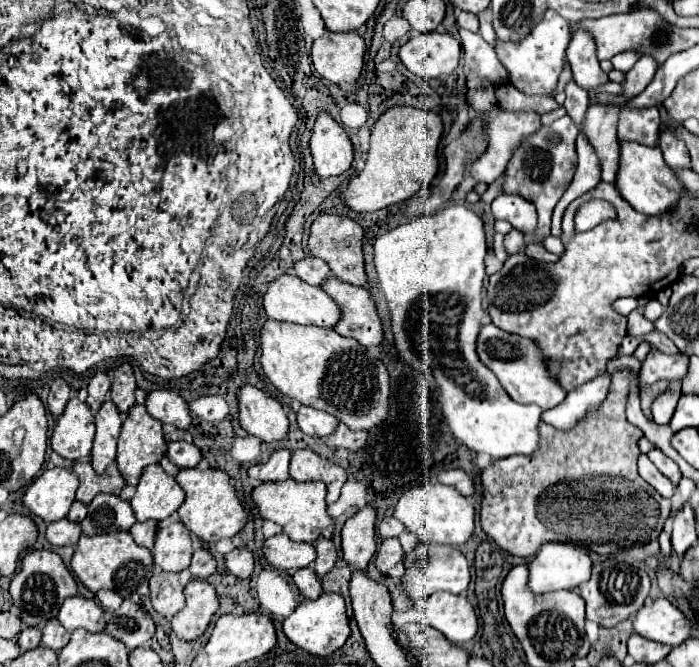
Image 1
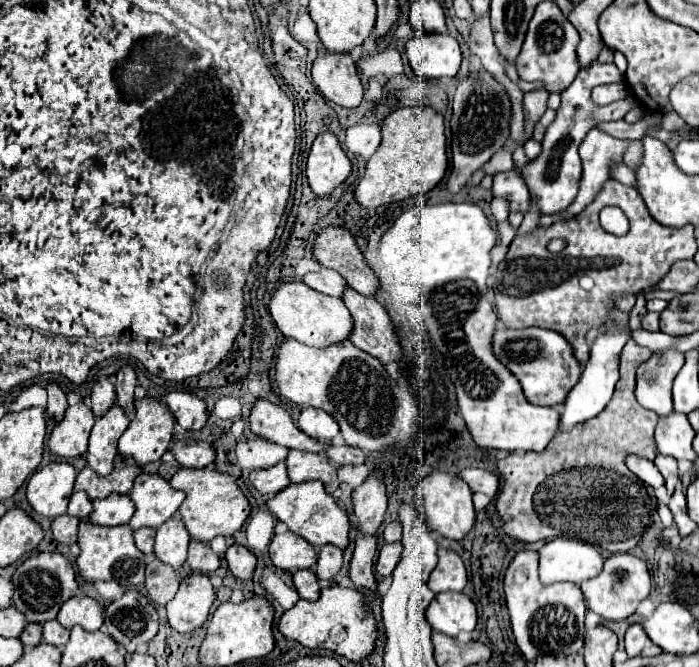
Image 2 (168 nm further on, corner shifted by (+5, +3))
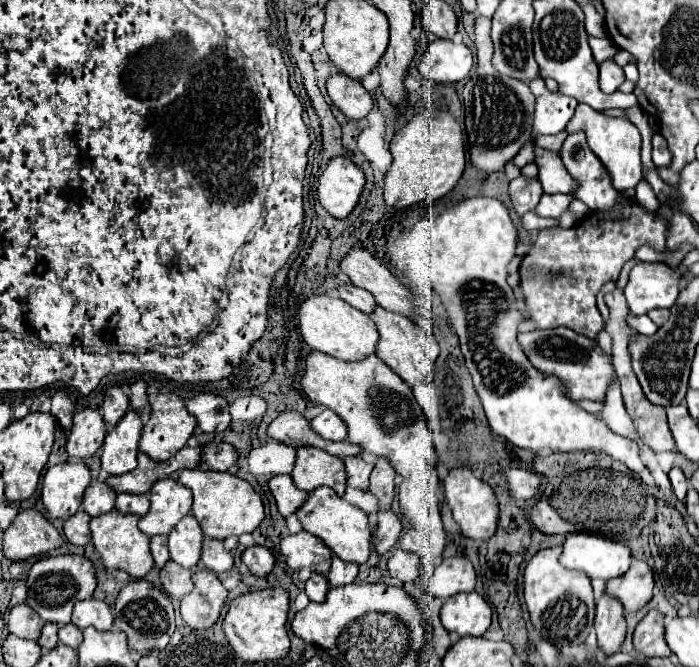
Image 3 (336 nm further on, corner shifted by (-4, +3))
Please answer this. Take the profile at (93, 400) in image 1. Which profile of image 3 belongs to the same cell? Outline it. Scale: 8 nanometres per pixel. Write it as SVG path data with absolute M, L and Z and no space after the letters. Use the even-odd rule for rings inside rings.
M108 386L104 402L102 402L102 416L106 422L106 428L112 430L116 426L116 422L128 412L128 396L122 392L120 386Z

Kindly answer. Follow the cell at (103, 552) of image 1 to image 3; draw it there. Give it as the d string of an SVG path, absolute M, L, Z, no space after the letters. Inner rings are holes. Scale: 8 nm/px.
M110 510L110 512L90 520L92 544L100 552L104 568L106 570L124 570L132 580L144 578L154 566L154 560L152 560L152 554L150 554L150 546L148 546L150 538L144 532L140 532L138 518L140 516L122 516L120 512Z

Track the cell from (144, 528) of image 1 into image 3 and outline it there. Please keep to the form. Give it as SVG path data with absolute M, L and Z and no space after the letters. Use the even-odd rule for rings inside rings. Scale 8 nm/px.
M152 536L150 538L150 550L152 550L152 556L154 556L154 562L158 566L164 566L166 560L168 560L168 538L166 536Z

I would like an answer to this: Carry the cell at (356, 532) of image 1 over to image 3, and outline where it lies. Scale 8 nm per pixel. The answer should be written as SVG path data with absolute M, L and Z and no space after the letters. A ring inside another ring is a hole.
M378 458L376 466L370 476L370 486L368 492L376 496L378 500L378 510L390 510L392 500L394 500L394 468L390 468L390 462Z

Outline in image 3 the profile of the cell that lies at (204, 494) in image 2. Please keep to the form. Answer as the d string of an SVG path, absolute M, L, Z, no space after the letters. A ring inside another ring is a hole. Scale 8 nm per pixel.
M194 468L194 470L182 470L178 482L192 490L194 494L192 514L196 516L204 536L208 538L224 540L226 536L240 536L244 532L254 532L258 524L264 520L264 506L260 496L246 480L234 474Z

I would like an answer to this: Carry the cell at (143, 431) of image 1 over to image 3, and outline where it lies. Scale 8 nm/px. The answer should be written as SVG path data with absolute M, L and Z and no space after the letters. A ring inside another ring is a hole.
M152 394L152 396L148 396L148 402L152 406L152 414L150 414L150 420L146 422L146 426L142 428L142 436L140 436L138 446L152 460L162 462L162 460L172 458L180 448L184 448L186 440L190 438L190 434L196 426L196 420L186 410L182 398L178 398L176 394Z

